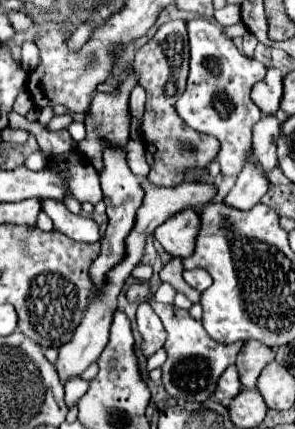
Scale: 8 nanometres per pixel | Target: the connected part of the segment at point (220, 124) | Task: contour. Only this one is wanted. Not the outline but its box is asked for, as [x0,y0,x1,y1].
[176,20,266,176]

